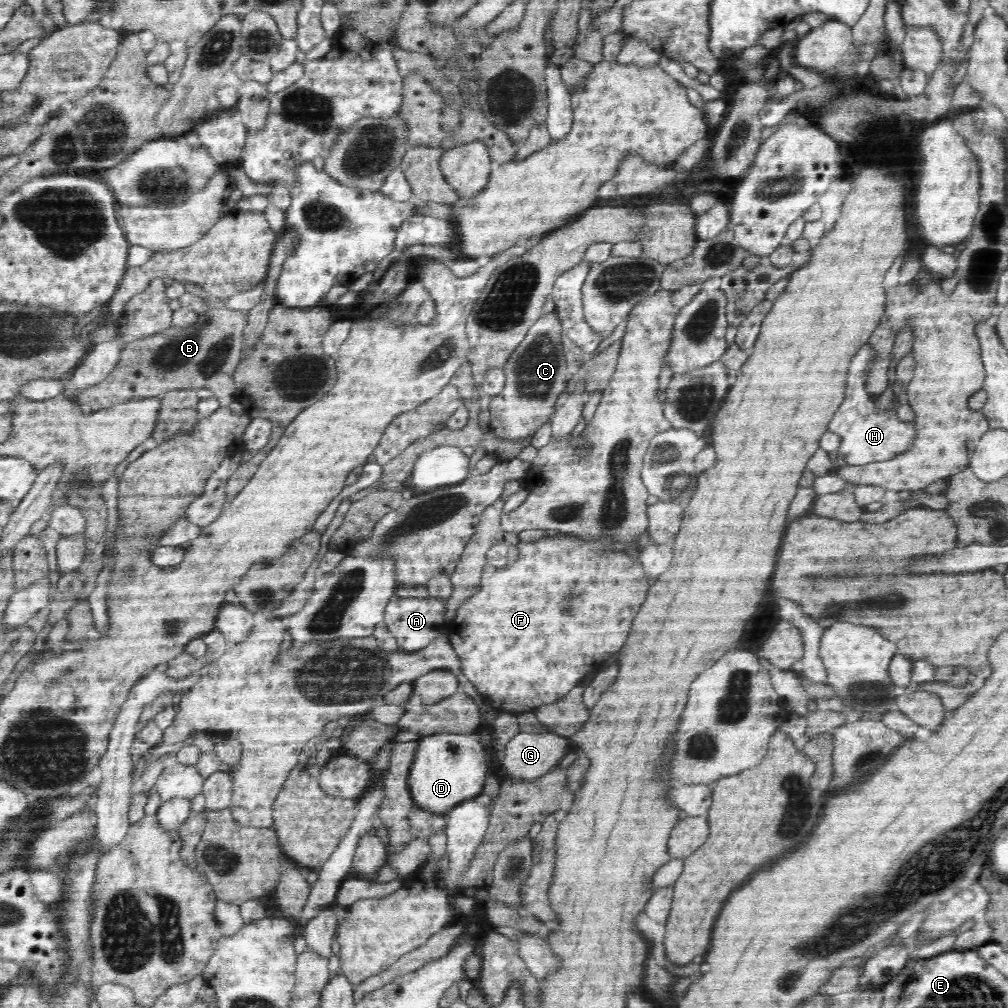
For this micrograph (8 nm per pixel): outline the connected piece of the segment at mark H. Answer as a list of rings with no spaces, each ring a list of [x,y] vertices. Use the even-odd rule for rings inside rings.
[[[868,344],[862,350],[858,350],[858,354],[852,358],[850,370],[848,370],[846,398],[828,426],[830,432],[840,437],[841,443],[837,448],[837,454],[844,456],[844,462],[849,466],[865,466],[891,460],[902,452],[906,452],[912,446],[917,434],[914,430],[914,422],[901,422],[896,412],[889,408],[878,410],[875,404],[878,397],[871,396],[866,391],[866,378],[874,358],[876,358],[874,348]]]

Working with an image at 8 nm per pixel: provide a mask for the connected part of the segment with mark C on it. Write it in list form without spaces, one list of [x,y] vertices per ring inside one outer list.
[[[554,311],[543,314],[530,326],[522,344],[510,356],[504,368],[506,390],[490,399],[489,430],[497,438],[513,441],[532,438],[545,423],[550,422],[548,416],[554,414],[559,398],[562,398],[572,376],[562,350],[562,338],[560,317]]]

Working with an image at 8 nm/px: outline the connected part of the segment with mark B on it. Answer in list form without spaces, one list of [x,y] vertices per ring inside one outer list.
[[[215,307],[200,314],[194,326],[170,326],[149,337],[124,343],[114,370],[102,382],[80,390],[74,401],[98,411],[132,399],[162,397],[172,390],[209,388],[220,407],[229,407],[236,400],[233,374],[241,361],[246,324],[247,312]]]

